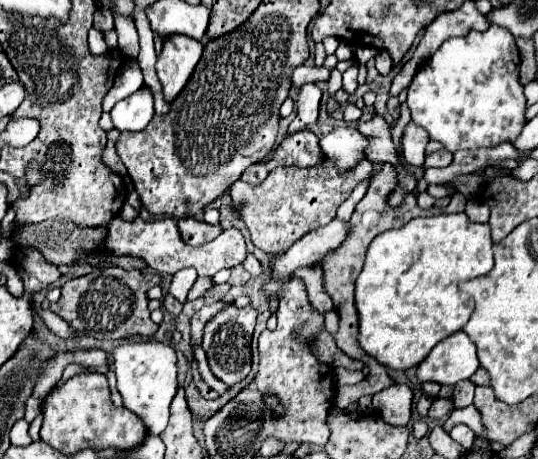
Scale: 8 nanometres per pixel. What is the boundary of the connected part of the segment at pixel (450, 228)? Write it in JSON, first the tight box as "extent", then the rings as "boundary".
{"extent":[355,213,493,371],"boundary":[[[451,213],[451,215],[437,215],[437,217],[417,217],[417,219],[409,221],[407,225],[403,225],[401,229],[391,229],[391,231],[385,231],[381,235],[377,235],[373,239],[373,243],[369,245],[369,249],[367,249],[363,271],[359,273],[357,283],[355,283],[355,305],[357,305],[357,311],[359,311],[359,345],[363,347],[363,351],[367,355],[375,357],[385,367],[401,369],[401,371],[405,371],[409,367],[417,367],[439,341],[453,335],[455,331],[461,331],[465,327],[465,323],[469,321],[469,317],[473,313],[473,299],[459,289],[459,283],[465,281],[465,279],[475,279],[479,275],[485,275],[491,269],[493,269],[493,241],[491,241],[489,223],[473,223],[465,213]]]}

